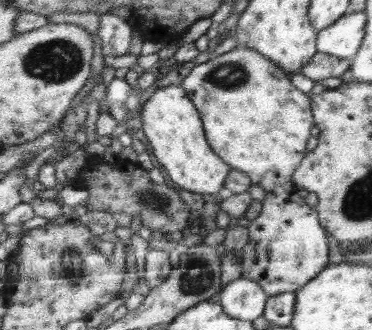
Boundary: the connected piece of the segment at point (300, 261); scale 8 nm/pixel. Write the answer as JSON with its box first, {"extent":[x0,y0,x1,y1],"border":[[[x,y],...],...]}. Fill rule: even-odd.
{"extent":[179,46,330,297],"border":[[[240,46],[216,59],[196,64],[179,85],[184,88],[199,113],[210,148],[220,152],[220,158],[224,156],[224,160],[228,160],[232,168],[246,173],[252,184],[260,186],[266,192],[260,214],[247,227],[248,242],[241,252],[242,277],[256,281],[269,297],[282,292],[296,292],[322,272],[328,265],[330,254],[326,230],[320,224],[317,209],[310,207],[297,192],[292,192],[292,179],[296,168],[309,153],[306,142],[310,138],[310,130],[314,130],[310,98],[290,84],[284,70],[274,61]]]}

